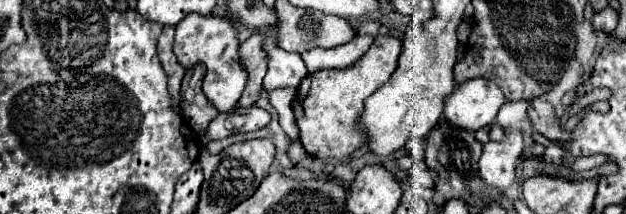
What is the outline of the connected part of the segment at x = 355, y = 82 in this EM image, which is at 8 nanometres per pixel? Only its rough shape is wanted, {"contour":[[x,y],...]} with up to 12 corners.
{"contour":[[378,35],[354,65],[302,79],[300,143],[322,161],[366,143],[364,99],[398,67],[402,41]]}

